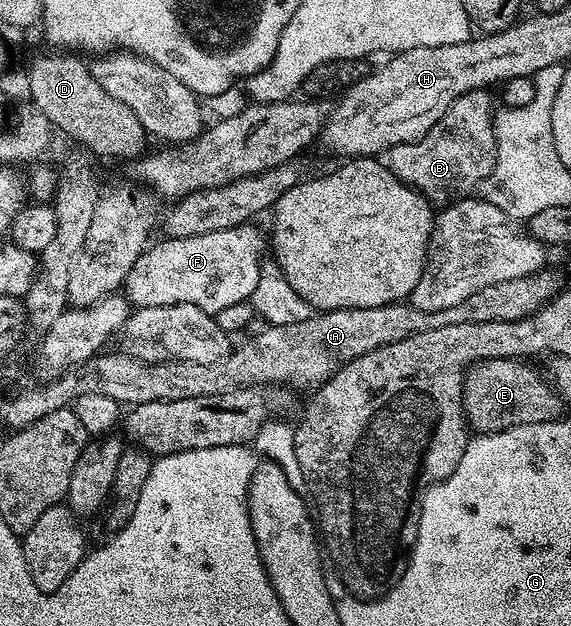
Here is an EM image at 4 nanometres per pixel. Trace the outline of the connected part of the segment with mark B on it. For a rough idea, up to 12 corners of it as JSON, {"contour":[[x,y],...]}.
{"contour":[[465,92],[388,167],[434,206],[494,169],[495,105]]}

